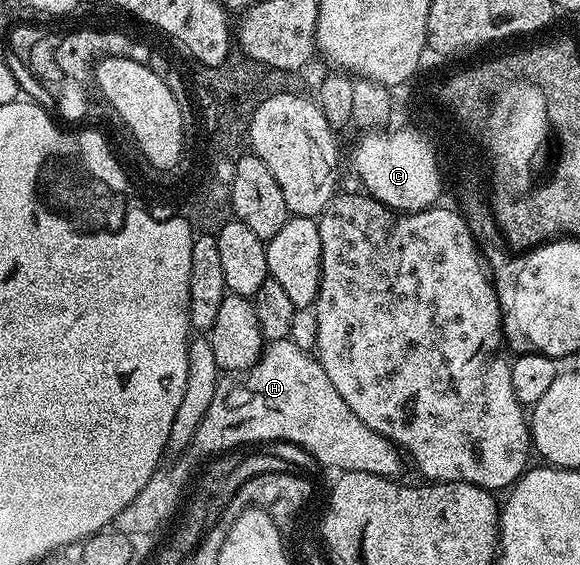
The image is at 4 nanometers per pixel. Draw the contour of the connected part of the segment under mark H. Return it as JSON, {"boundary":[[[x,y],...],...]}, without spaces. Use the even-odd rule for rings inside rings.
{"boundary":[[[291,339],[286,341],[273,341],[265,344],[264,352],[260,354],[259,361],[243,375],[221,384],[216,390],[214,400],[202,415],[202,423],[198,423],[198,431],[194,435],[190,446],[190,453],[196,457],[215,458],[215,453],[224,453],[227,449],[236,449],[239,445],[248,445],[251,441],[287,441],[290,444],[300,445],[313,460],[320,465],[329,465],[335,471],[346,473],[369,473],[389,479],[397,476],[400,469],[402,453],[398,446],[378,435],[350,407],[346,407],[346,399],[334,391],[334,383],[326,379],[326,371],[319,360],[311,352],[300,349]]]}

